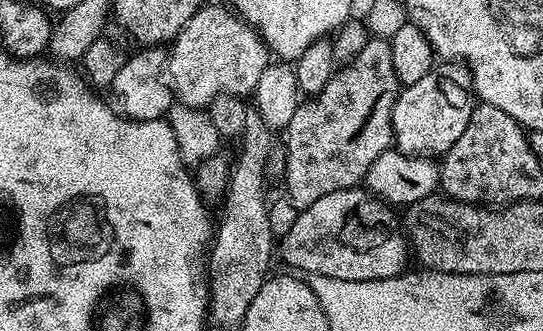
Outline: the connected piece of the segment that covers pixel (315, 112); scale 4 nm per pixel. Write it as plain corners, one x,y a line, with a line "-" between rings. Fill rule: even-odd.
361,63
361,72
361,81
359,81
360,75
357,75
355,77
355,84
353,85
349,85
347,81
345,83
335,83
337,85
337,93
333,93
335,89
326,84
325,89
310,101
300,102
296,113
293,115
293,119
289,121
285,128
285,135
287,135
287,195
291,198
291,203
295,206
294,210
296,212
304,211
309,205
313,205
313,201
321,201
321,197
325,197
329,193
337,193
341,189
349,189
350,187
362,184
367,170
373,165
373,161
377,160
378,155
382,151
392,146
391,106
395,103
395,96
401,90
399,78
396,77
393,67
389,67
389,63

